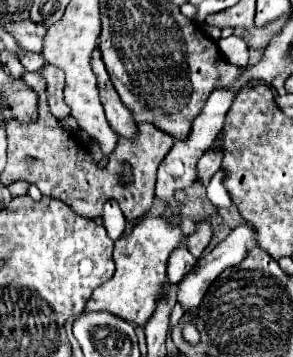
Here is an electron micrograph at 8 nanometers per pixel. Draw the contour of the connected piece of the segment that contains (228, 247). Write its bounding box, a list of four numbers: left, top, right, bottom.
[178,222,256,310]

